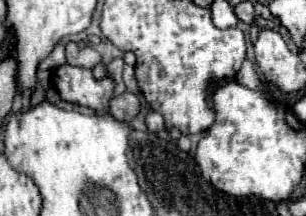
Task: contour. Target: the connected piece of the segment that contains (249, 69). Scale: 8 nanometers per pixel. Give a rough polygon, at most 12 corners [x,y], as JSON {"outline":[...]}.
{"outline":[[243,61],[237,81],[251,89],[265,89],[255,75],[253,63]]}

